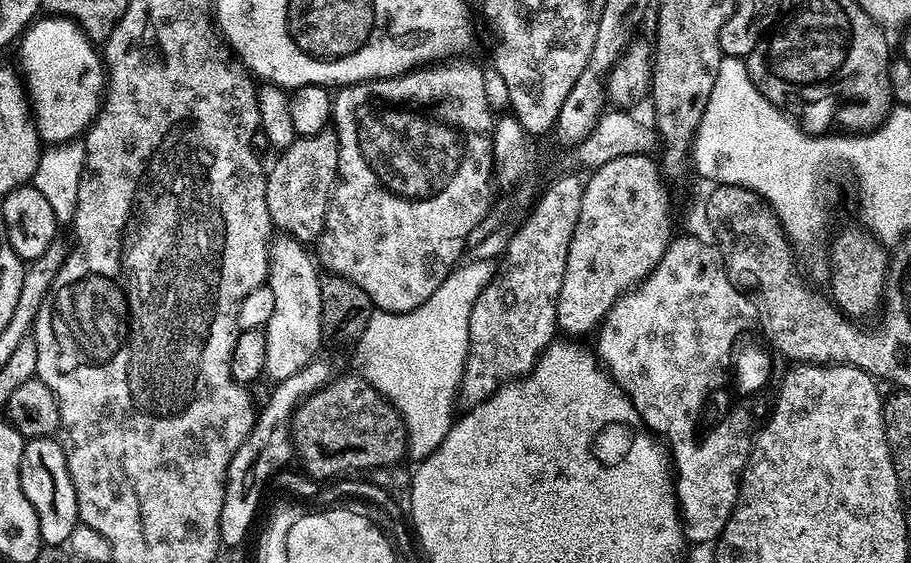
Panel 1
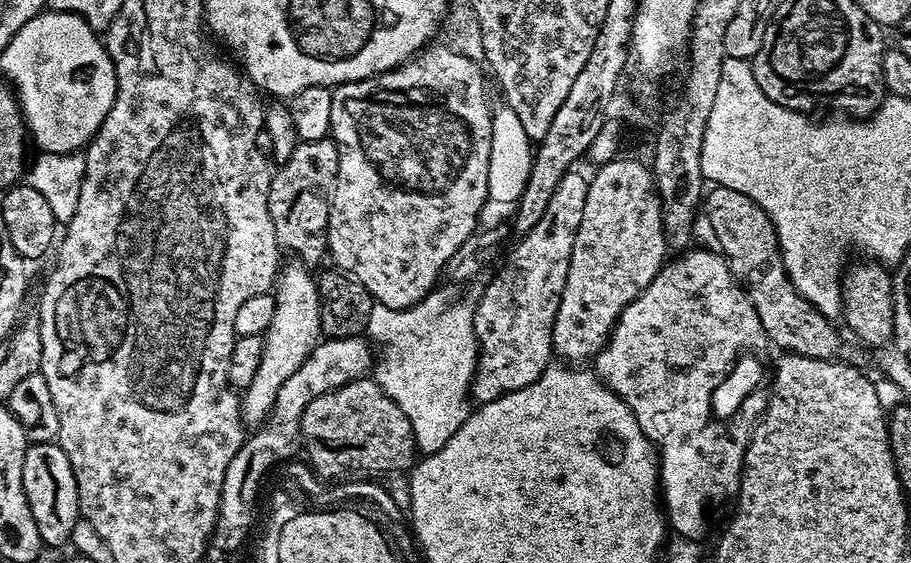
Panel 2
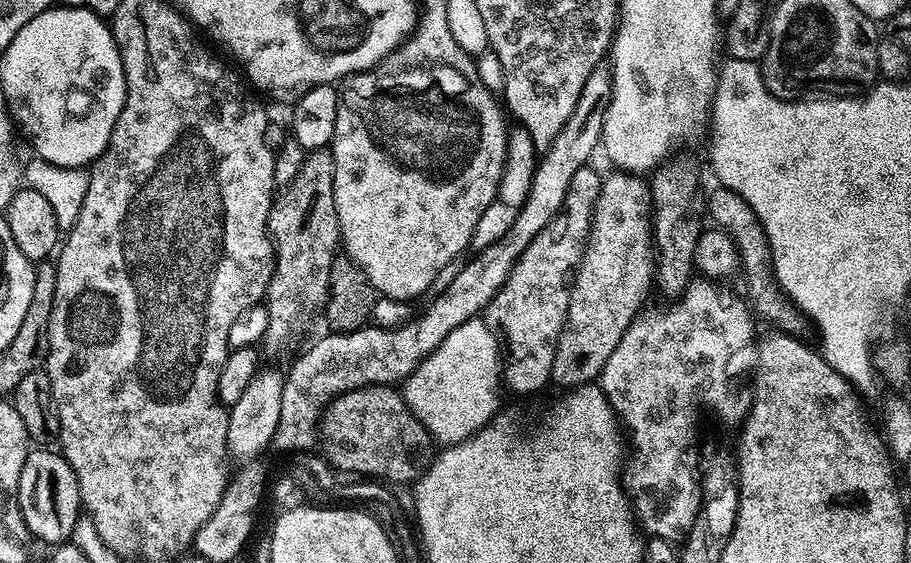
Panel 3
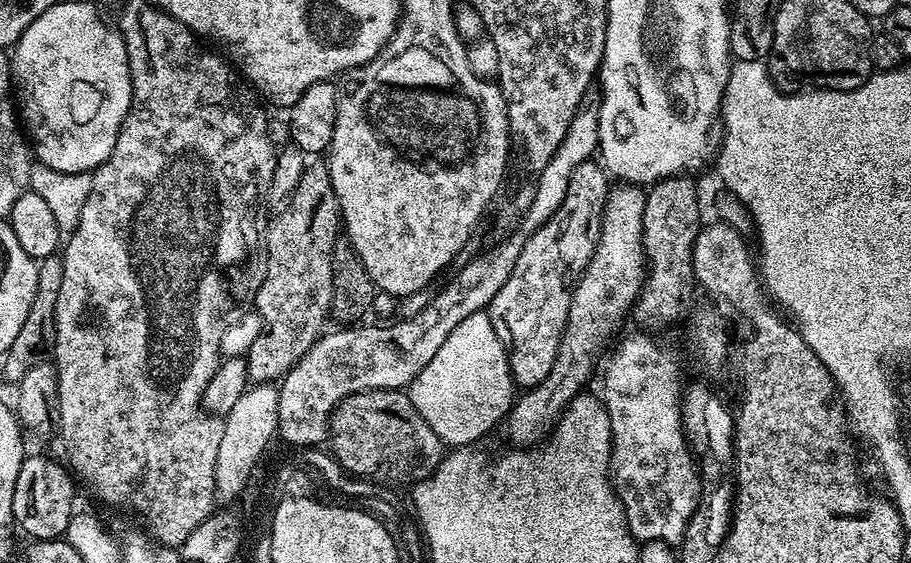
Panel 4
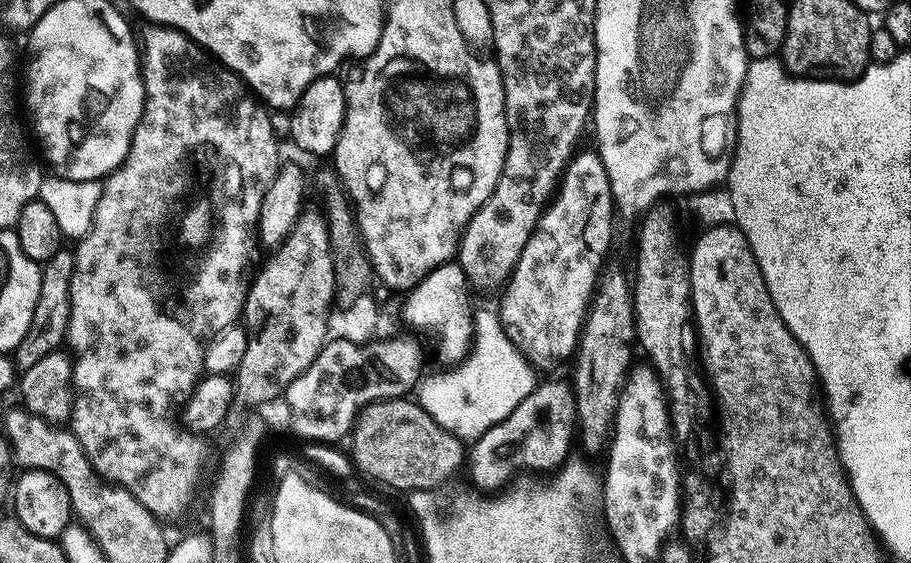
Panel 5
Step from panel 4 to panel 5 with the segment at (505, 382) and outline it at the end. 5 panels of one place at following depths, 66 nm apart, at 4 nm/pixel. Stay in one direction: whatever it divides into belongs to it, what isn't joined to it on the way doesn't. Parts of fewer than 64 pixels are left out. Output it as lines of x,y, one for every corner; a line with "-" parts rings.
476,308
472,317
472,338
467,355
463,360
448,366
445,372
436,372
433,376
425,375
418,384
418,402
450,434
454,434
461,442
474,442
490,426
502,422
526,394
530,394
538,383
537,373
531,364
525,360
524,355
516,349
514,342
506,334
499,315
488,308

